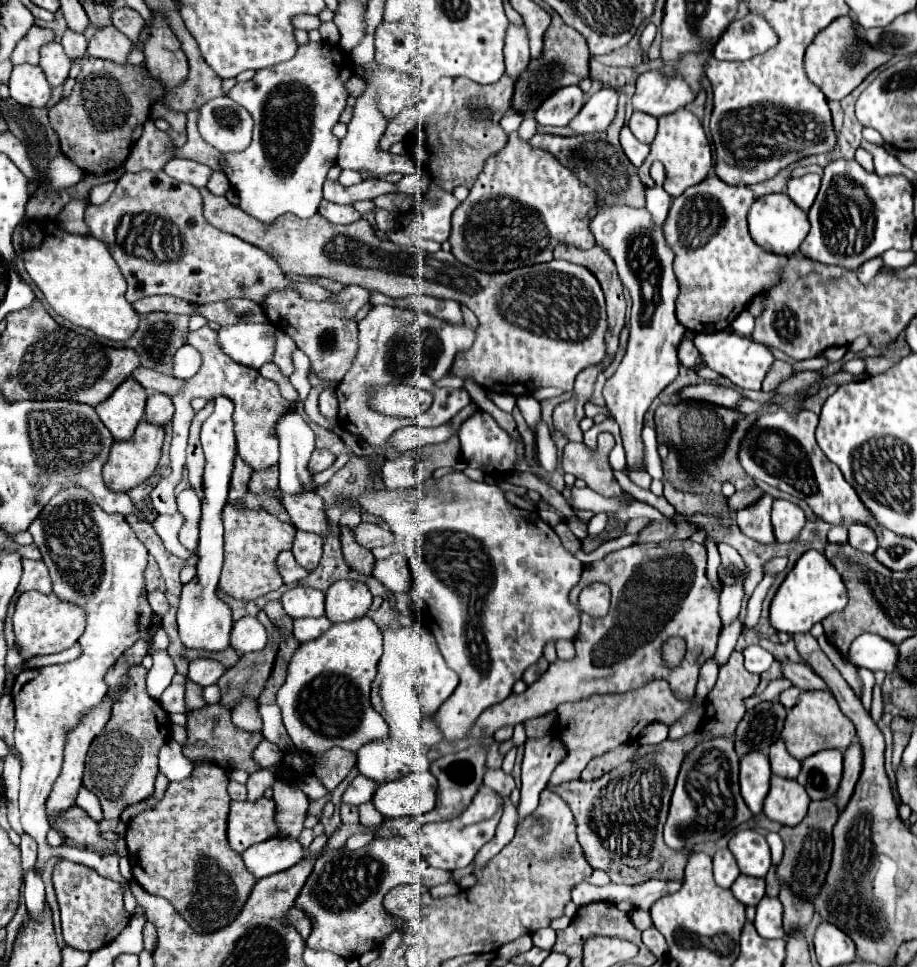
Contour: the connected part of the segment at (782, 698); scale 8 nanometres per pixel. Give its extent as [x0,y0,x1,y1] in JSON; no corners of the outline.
[779,688,801,710]

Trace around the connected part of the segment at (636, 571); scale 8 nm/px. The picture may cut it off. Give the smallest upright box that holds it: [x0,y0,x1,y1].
[469,540,721,738]

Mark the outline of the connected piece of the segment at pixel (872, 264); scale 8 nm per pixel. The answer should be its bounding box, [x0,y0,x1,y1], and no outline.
[857,256,883,282]

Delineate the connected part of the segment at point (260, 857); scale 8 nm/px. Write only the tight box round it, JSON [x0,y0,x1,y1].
[241,836,305,878]

